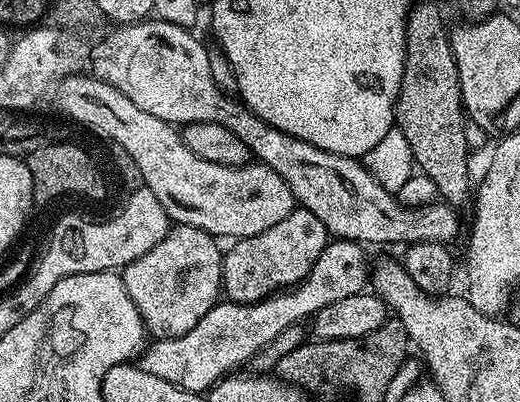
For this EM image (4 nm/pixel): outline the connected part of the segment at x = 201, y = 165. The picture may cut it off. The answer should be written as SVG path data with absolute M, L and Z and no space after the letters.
M80 75L73 82L65 84L61 90L62 106L83 113L83 117L91 121L91 125L94 125L94 129L98 130L99 134L110 134L111 137L118 138L127 149L131 150L131 153L136 154L139 165L142 166L144 186L149 191L153 191L157 199L161 199L161 207L165 207L167 216L175 225L192 225L205 230L216 239L224 239L223 237L238 239L261 235L261 231L269 227L277 227L277 223L281 223L281 219L288 217L292 209L296 208L295 198L291 196L285 179L281 179L277 171L258 163L237 167L209 163L193 151L189 151L182 132L170 121L157 119L157 115L149 115L149 111L141 111L141 107L137 107L137 103L133 103L133 99L129 99L129 95L110 80L98 81L95 77L86 76Z

